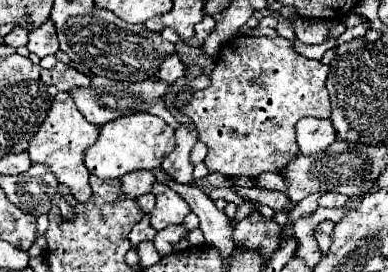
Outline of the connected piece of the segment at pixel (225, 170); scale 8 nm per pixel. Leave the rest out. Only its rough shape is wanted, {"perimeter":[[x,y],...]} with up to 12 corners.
{"perimeter":[[225,43],[181,113],[225,177],[281,173],[329,119],[329,67]]}

